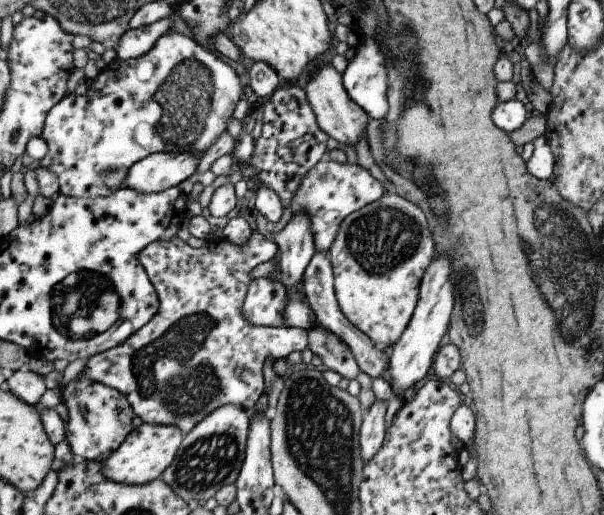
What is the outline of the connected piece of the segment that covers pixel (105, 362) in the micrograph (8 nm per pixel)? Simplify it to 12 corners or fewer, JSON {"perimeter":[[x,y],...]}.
{"perimeter":[[257,231],[137,258],[158,311],[82,375],[186,435],[250,411],[304,328],[240,311],[276,244]]}

